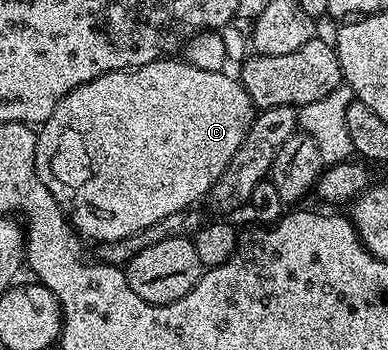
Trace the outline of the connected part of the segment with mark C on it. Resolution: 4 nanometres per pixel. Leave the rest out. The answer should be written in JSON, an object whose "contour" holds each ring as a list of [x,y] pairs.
{"contour":[[[159,59],[139,69],[122,69],[118,73],[105,73],[95,79],[73,89],[69,95],[60,98],[52,115],[43,121],[37,130],[36,139],[36,175],[48,191],[64,207],[70,218],[70,224],[83,238],[91,237],[94,243],[124,239],[134,232],[142,231],[152,223],[165,219],[176,211],[184,211],[199,204],[198,200],[209,194],[210,188],[220,179],[223,171],[229,167],[232,155],[244,143],[246,132],[254,122],[256,110],[250,101],[248,91],[244,91],[241,80],[237,76],[229,77],[229,72],[200,71],[200,67],[192,67],[184,59]]]}

